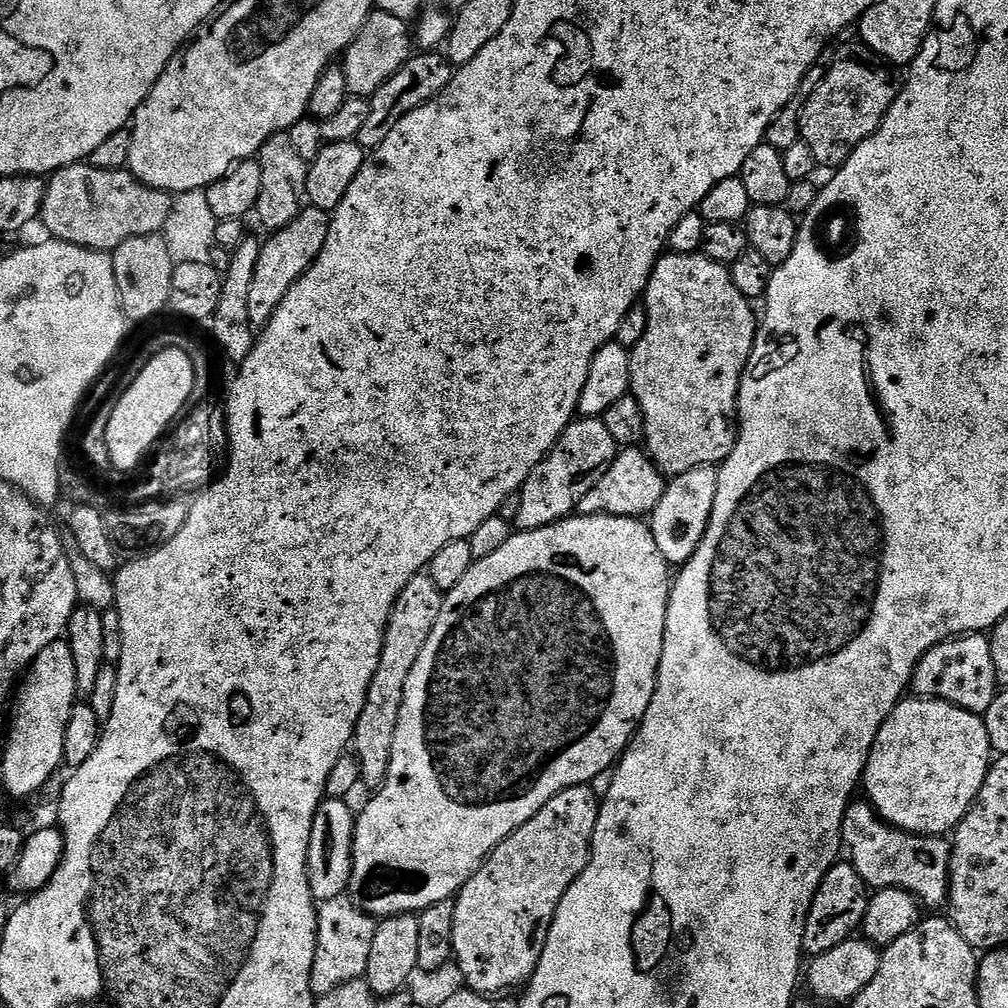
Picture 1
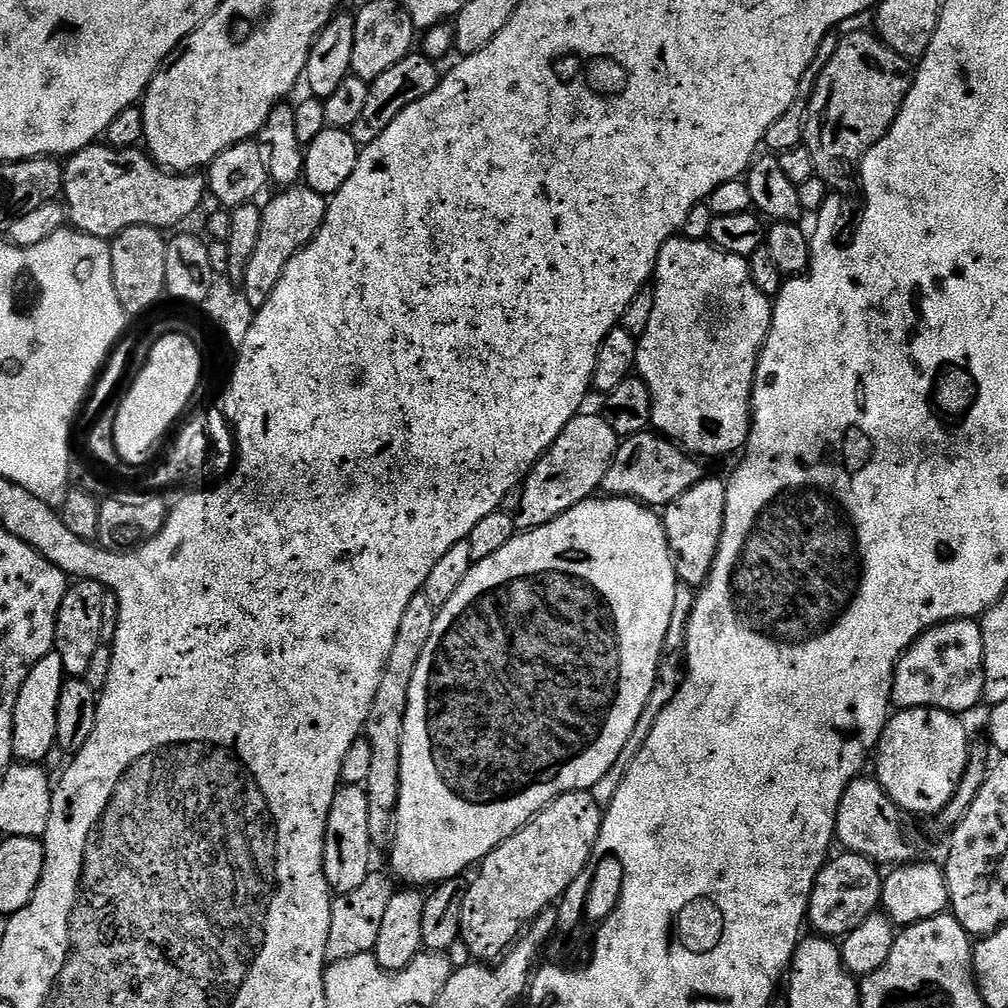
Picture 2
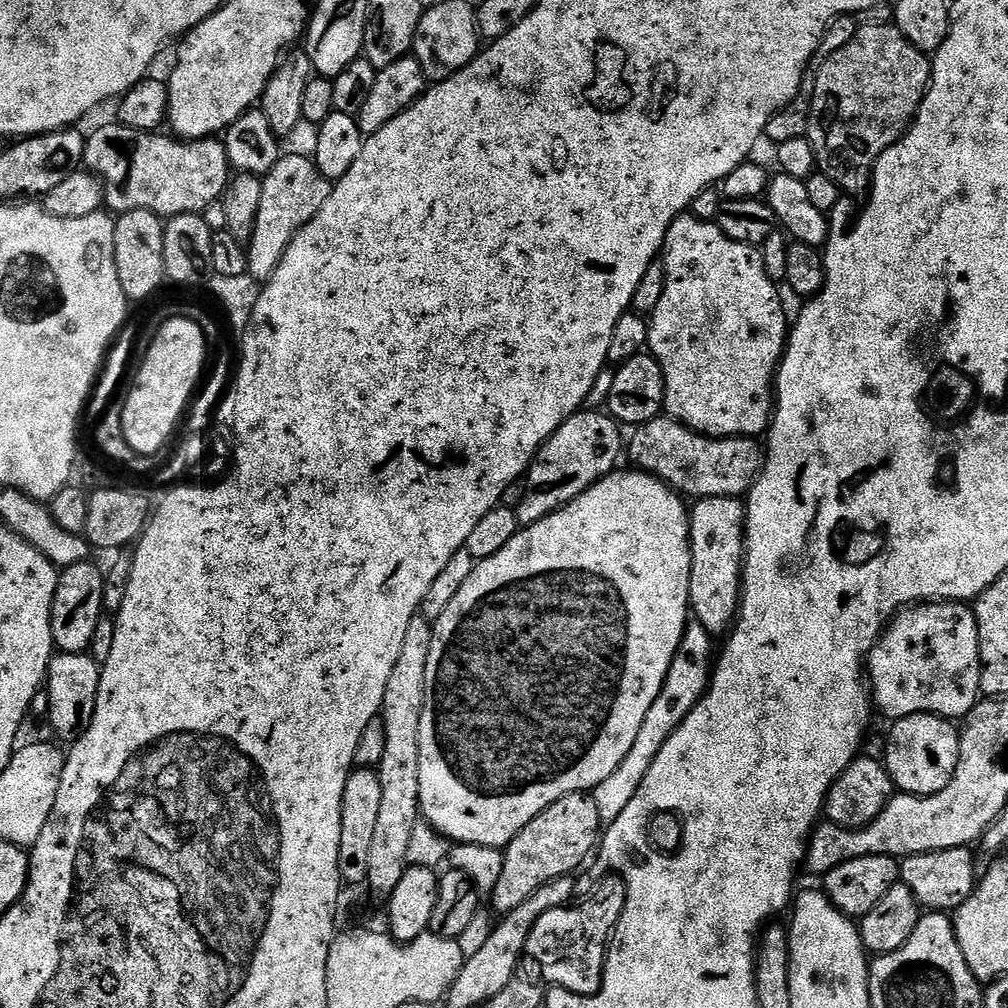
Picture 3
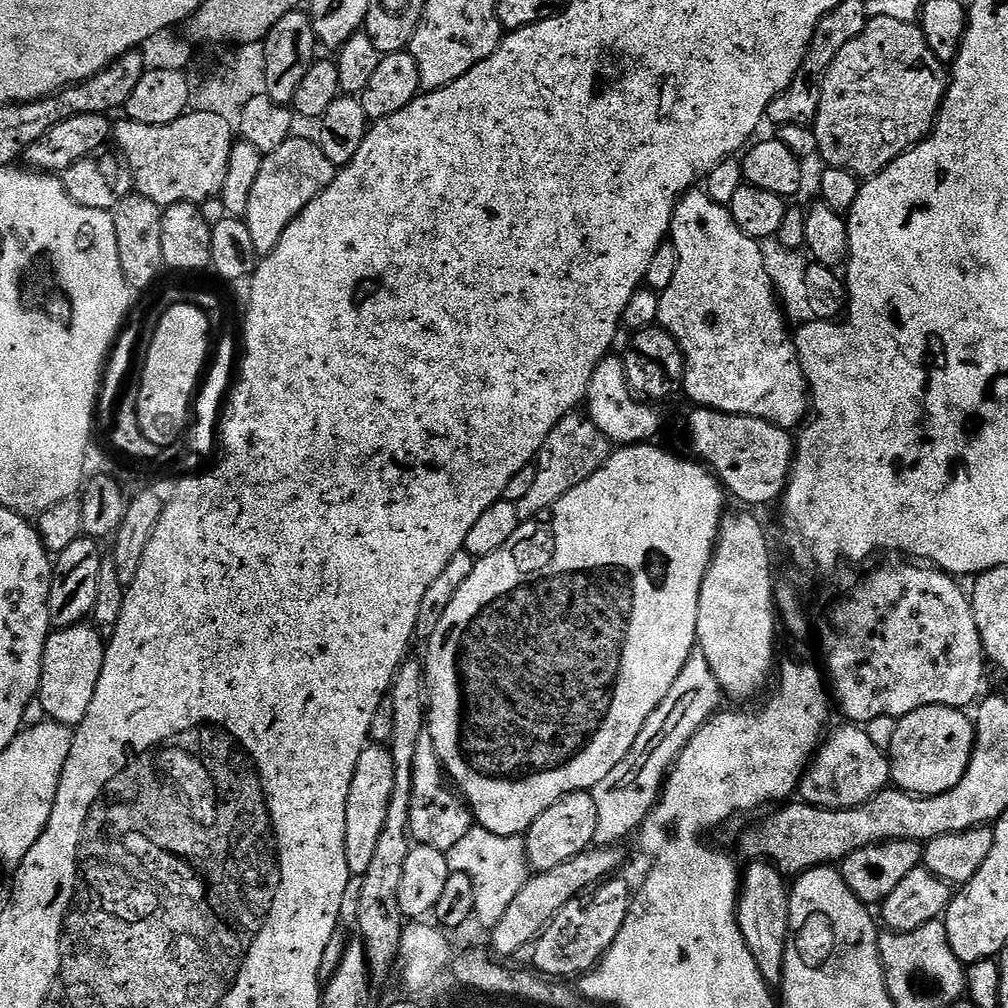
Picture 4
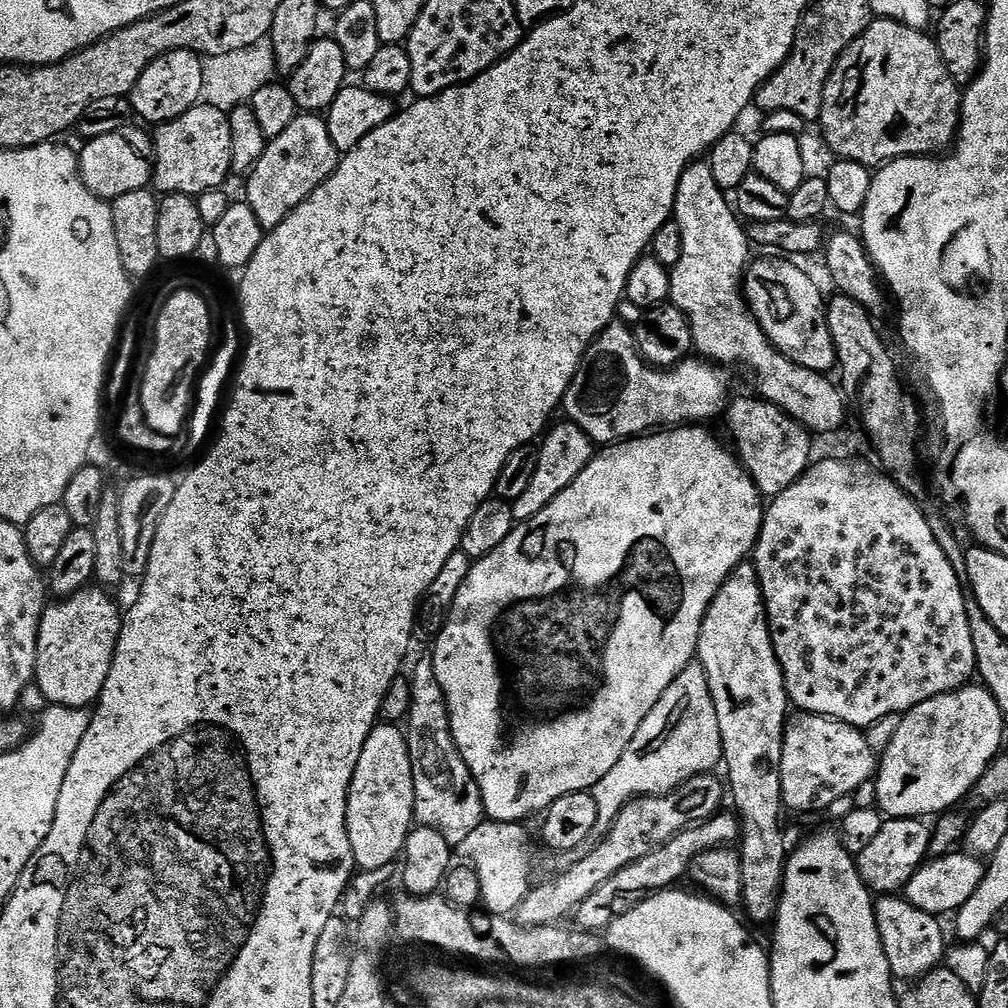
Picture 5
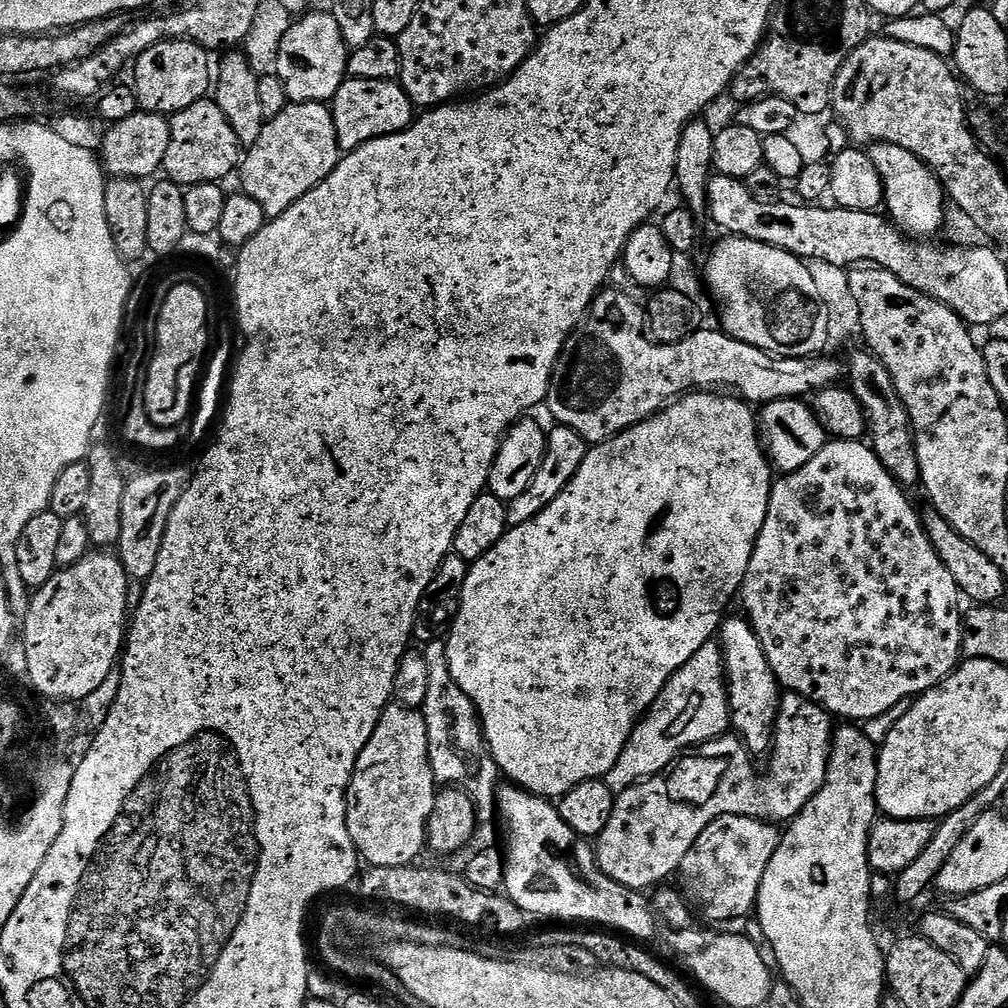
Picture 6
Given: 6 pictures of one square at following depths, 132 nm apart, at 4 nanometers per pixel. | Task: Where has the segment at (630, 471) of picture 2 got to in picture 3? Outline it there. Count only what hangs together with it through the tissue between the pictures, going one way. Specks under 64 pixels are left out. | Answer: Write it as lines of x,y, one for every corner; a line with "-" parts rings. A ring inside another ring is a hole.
667,414
654,417
633,432
636,433
632,441
626,444
627,459
628,456
632,459
631,467
658,477
684,498
747,497
764,462
765,453
753,437
704,436

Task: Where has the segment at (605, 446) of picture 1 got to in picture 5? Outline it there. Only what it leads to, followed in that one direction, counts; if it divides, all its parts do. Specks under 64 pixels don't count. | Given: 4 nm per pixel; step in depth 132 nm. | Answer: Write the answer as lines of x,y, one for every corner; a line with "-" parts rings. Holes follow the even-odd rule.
571,422
563,423
553,423
545,431
538,444
540,453
538,470
534,470
534,479
530,482
530,486
526,486
526,491
518,499
511,501
517,522
542,514
542,510
546,510
546,506
550,506
550,502
554,502
554,498
558,498
558,494
562,494
562,490
566,490
566,486
570,486
570,482
574,482
574,478
582,474
582,470
586,470
586,466
598,451
597,445
588,437
586,430
582,430
577,424

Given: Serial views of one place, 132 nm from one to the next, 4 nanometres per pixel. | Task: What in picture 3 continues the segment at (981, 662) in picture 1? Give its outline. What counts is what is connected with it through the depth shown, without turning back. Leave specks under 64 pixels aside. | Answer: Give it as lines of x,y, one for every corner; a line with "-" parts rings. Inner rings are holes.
942,600
909,606
896,613
866,661
875,711
895,722
925,712
927,716
963,718
981,699
980,643
975,611
967,603

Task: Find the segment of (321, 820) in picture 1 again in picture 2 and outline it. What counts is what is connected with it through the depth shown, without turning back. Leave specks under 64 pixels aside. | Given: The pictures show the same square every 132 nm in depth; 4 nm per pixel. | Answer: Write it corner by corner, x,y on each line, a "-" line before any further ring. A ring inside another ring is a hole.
346,784
337,788
330,806
330,818
326,822
324,839
324,873
333,893
341,894
356,890
373,871
370,838
370,802
368,793
361,785

